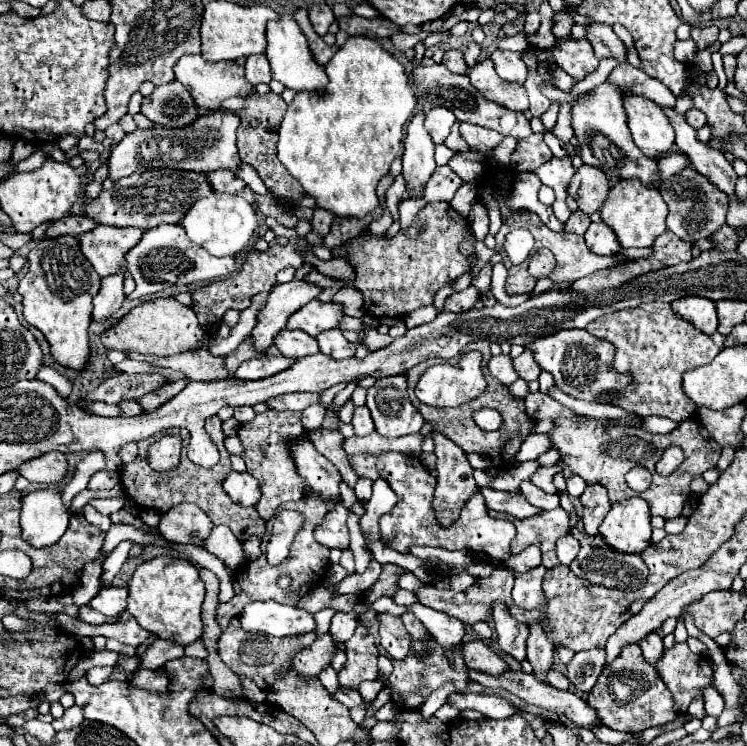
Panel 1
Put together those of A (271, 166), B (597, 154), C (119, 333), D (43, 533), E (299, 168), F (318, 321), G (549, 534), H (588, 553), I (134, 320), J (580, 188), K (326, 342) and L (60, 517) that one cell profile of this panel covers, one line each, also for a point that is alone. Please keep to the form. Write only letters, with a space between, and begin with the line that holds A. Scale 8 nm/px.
A
B
C I
D L
E
F
G
H
J
K

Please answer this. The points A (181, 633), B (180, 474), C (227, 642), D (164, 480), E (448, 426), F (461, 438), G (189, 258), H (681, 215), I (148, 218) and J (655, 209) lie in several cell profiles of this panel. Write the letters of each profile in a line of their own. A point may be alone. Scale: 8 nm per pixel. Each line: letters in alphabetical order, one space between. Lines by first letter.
A
B D
C
E F
G
H
I
J

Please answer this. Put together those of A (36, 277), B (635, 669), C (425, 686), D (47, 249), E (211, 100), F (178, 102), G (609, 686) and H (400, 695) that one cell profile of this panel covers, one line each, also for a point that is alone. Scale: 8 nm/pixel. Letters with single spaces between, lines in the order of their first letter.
A D
B G
C H
E
F

